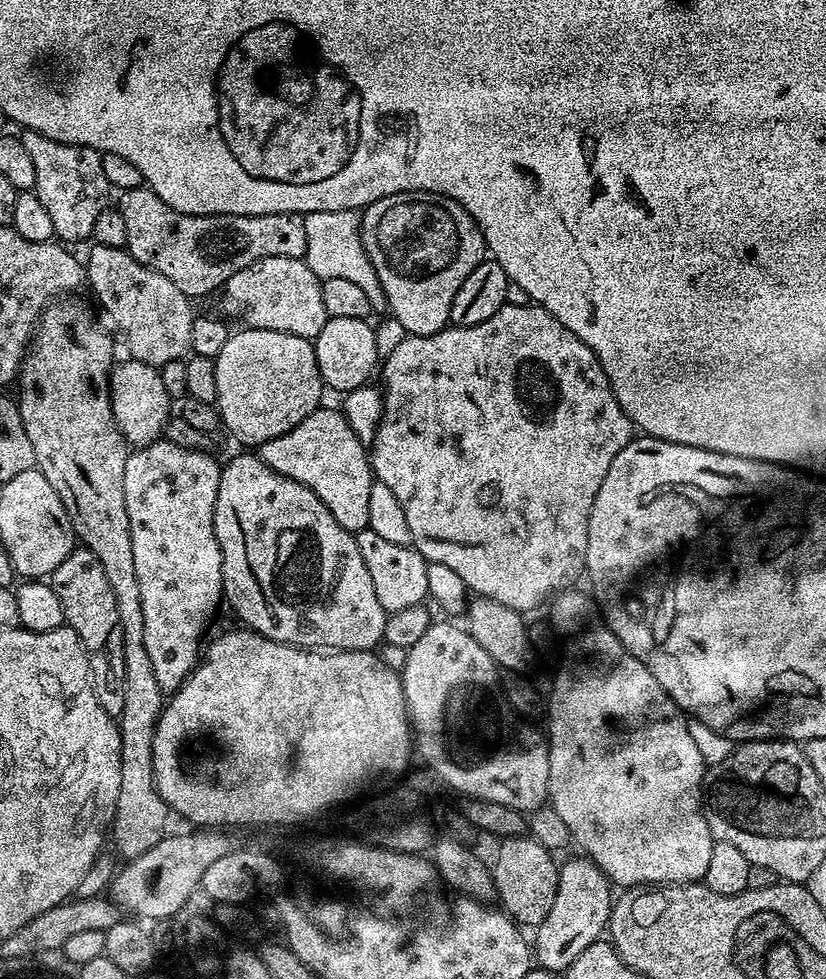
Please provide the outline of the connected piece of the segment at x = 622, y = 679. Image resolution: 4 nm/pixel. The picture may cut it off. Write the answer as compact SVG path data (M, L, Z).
M565 590L556 593L550 601L552 607L552 620L550 624L561 637L572 636L568 640L568 657L552 684L552 697L547 697L546 712L548 708L548 728L546 727L546 739L548 741L548 761L550 762L550 778L548 779L548 804L566 822L572 835L572 844L580 847L585 857L593 860L601 868L605 876L613 885L624 884L625 889L649 884L695 884L703 881L706 870L710 866L710 850L713 846L712 831L704 817L702 807L702 789L704 786L704 774L706 765L702 754L698 750L694 738L690 738L688 729L689 717L679 708L658 686L658 678L618 642L618 638L608 631L601 613L594 607L594 600L587 591Z

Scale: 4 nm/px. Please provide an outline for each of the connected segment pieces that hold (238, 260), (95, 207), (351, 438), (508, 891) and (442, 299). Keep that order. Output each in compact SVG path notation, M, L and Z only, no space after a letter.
M147 186L123 189L119 196L118 207L122 218L126 218L126 250L128 253L138 262L142 262L142 266L162 274L162 278L170 278L170 282L174 282L174 286L178 286L178 290L182 290L182 294L186 294L190 298L208 296L211 292L219 293L223 289L224 283L230 278L234 278L234 274L238 274L238 270L246 270L246 266L250 266L267 256L285 256L298 260L306 254L306 226L304 225L304 216L300 214L285 214L283 212L258 214L257 216L195 216L194 214L182 214L178 210L166 206L166 202L162 202L162 198L158 198L158 194L154 194L151 188Z
M25 131L22 139L29 152L30 158L34 161L34 189L38 202L46 206L50 213L50 219L54 221L55 239L68 246L76 246L79 240L88 240L94 230L94 221L98 214L102 214L104 208L109 207L108 192L110 185L106 173L102 171L102 153L99 148L79 148L76 144L66 142L54 142L54 138L46 138L37 132Z
M339 407L315 408L298 422L298 426L294 426L294 430L259 445L258 455L270 470L278 470L278 474L294 478L294 482L302 482L307 488L312 487L330 514L334 514L338 526L347 532L355 534L369 527L372 508L368 503L372 500L374 485L370 452L351 429Z
M527 835L509 836L497 844L500 845L496 848L496 861L491 861L490 867L496 896L501 900L499 903L503 911L521 926L540 924L556 897L560 873L557 857Z
M433 192L390 194L363 209L360 233L366 254L382 282L388 299L387 311L405 328L409 336L429 336L449 327L450 306L458 286L486 259L484 234L474 217L458 202Z

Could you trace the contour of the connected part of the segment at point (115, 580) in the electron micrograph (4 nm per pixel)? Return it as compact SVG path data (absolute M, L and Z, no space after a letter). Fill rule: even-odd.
M76 298L57 299L41 312L34 342L29 343L20 364L18 403L22 426L26 426L30 446L34 446L36 467L62 498L77 541L102 562L118 602L126 678L122 714L118 717L122 782L118 786L110 840L116 843L115 855L129 861L165 840L170 834L168 823L174 820L172 807L160 797L152 780L154 730L166 700L154 679L154 666L150 666L150 654L146 654L142 638L142 600L138 598L138 574L134 571L134 546L124 493L130 445L116 424L109 392L109 376L114 367L112 340L96 325L91 310L82 301L72 299Z

